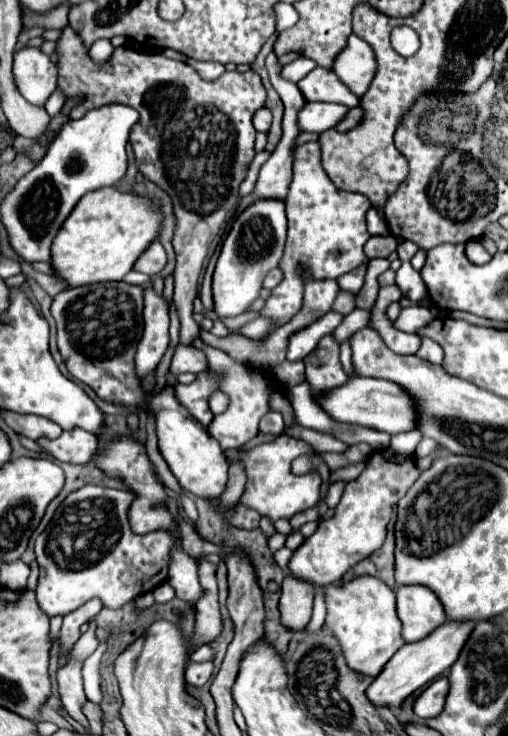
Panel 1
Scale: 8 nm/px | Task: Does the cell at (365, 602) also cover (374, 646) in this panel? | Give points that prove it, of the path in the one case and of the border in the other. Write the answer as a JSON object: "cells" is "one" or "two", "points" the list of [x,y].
{"cells":"one","points":[[368,624]]}

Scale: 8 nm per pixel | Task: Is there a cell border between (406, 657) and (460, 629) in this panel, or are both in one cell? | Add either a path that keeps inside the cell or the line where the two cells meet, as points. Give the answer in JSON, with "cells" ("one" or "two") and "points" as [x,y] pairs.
{"cells":"one","points":[[434,651]]}

